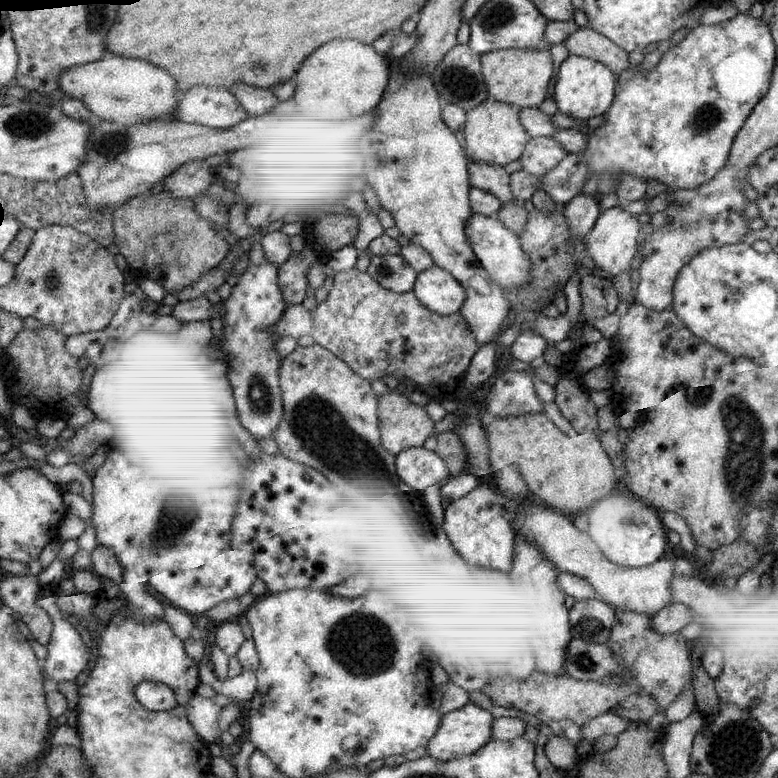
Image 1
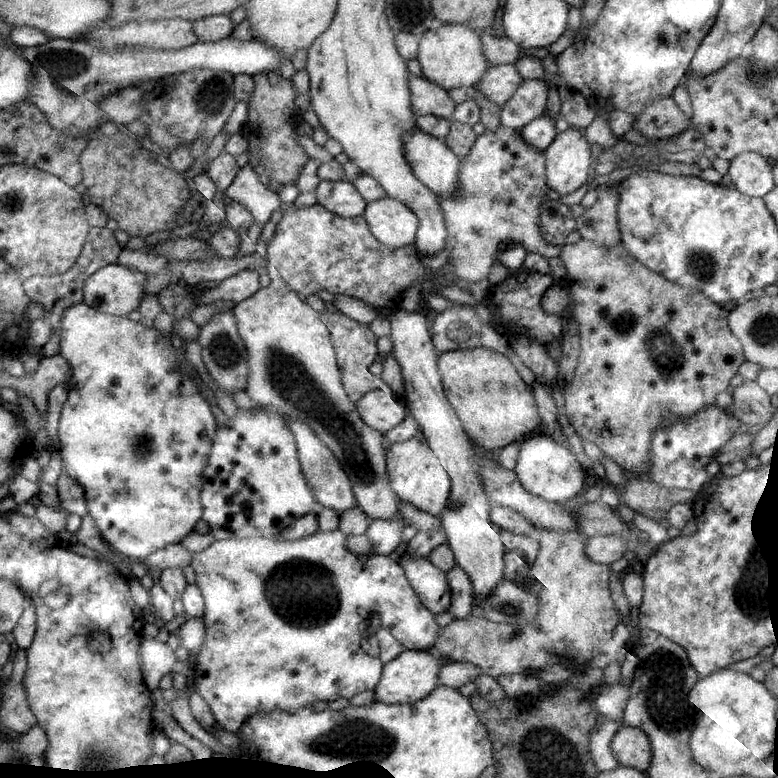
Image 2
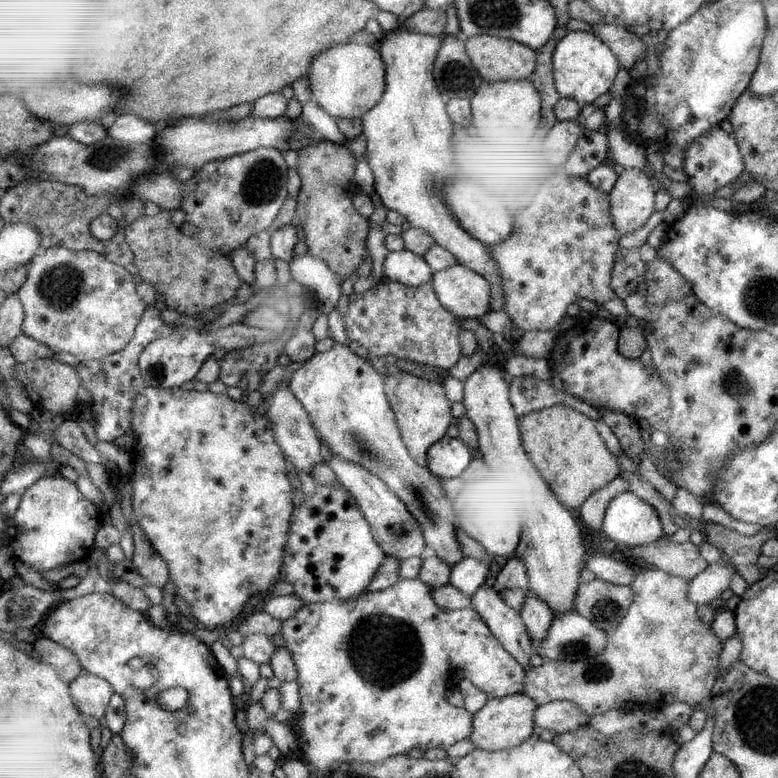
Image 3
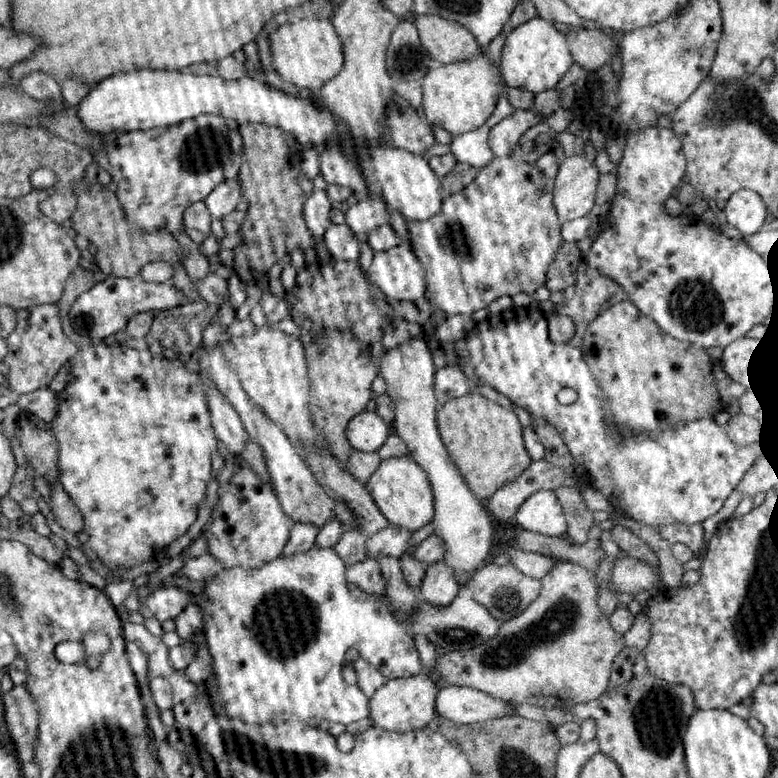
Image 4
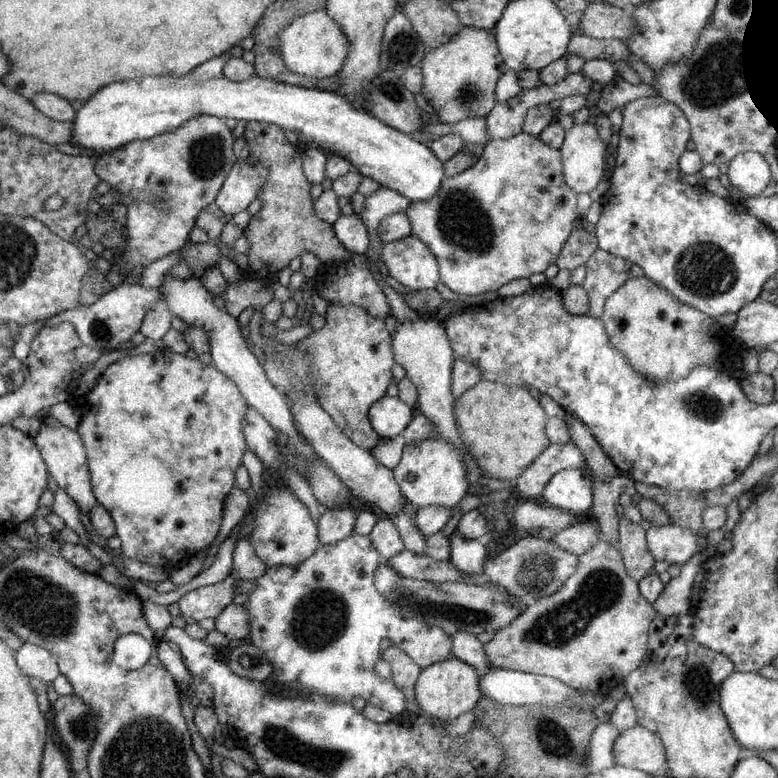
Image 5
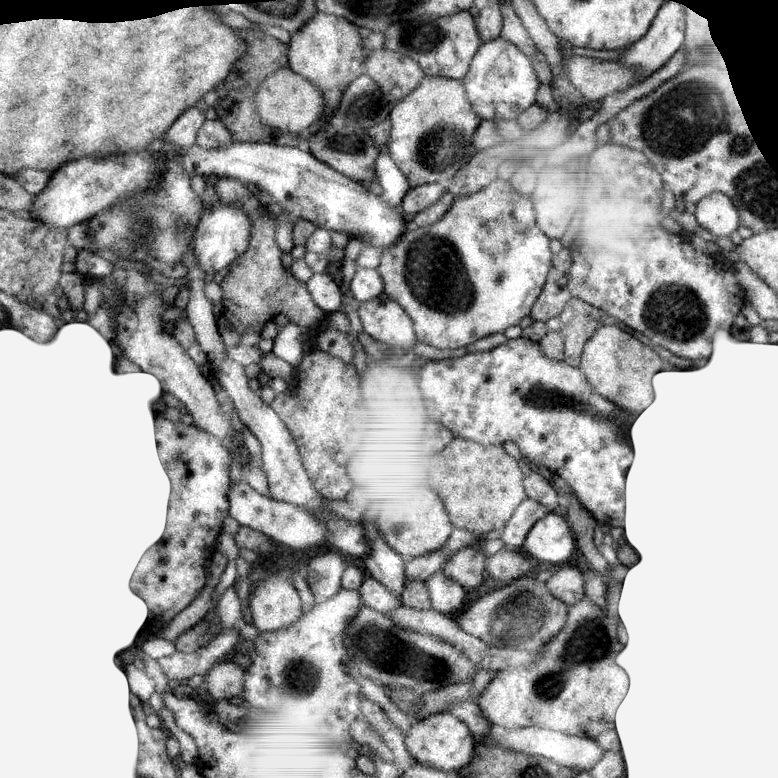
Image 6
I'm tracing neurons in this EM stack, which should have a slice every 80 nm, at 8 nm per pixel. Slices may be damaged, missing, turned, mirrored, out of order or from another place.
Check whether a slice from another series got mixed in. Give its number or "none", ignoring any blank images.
none

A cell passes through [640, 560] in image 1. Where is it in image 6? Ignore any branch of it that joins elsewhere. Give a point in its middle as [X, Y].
[549, 542]

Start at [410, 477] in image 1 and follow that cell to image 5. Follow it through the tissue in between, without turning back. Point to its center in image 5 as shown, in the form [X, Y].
[391, 416]

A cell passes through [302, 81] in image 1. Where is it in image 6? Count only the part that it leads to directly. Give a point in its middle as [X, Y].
[286, 100]

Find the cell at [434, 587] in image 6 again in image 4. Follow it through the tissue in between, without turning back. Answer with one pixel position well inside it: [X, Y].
[439, 587]

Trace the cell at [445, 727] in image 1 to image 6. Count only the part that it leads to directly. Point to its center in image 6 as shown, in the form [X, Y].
[442, 742]

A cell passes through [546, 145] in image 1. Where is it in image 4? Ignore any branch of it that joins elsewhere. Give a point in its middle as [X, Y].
[502, 138]

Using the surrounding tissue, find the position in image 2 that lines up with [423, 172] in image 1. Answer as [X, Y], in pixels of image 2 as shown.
[372, 99]

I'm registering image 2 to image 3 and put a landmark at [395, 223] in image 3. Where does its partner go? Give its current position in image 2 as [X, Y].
[336, 153]

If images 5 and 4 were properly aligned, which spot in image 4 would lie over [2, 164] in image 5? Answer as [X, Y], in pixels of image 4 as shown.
[0, 149]

